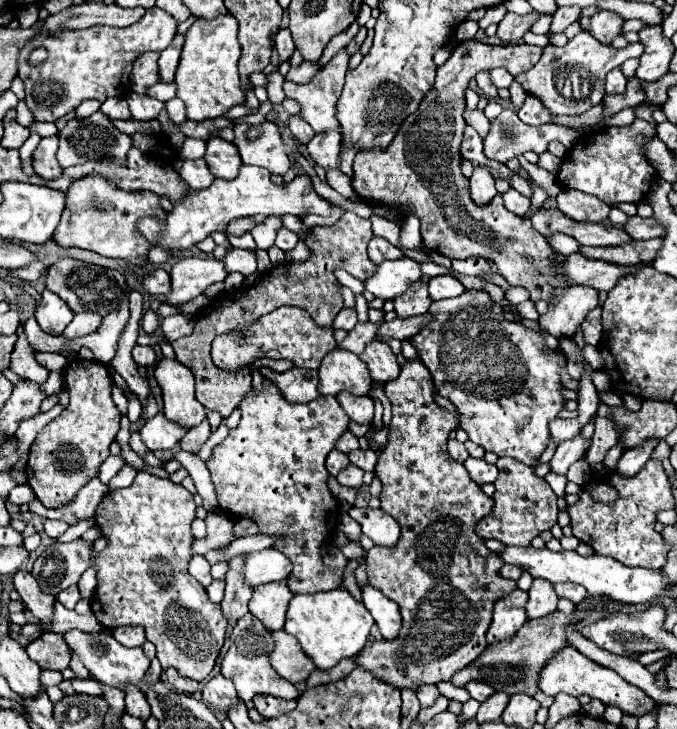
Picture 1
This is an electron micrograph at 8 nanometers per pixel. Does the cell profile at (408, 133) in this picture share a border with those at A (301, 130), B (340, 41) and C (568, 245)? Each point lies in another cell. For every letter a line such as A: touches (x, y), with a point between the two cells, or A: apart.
A: apart
B: apart
C: touches (550, 247)

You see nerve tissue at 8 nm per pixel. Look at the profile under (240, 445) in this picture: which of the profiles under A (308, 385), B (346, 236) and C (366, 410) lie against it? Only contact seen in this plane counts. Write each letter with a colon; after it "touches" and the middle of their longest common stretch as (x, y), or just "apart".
A: touches (285, 397)
B: touches (244, 395)
C: touches (343, 408)

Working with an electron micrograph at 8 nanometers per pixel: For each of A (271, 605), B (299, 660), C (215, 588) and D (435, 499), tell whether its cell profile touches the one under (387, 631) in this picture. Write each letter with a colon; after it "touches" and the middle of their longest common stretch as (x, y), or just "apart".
A: apart
B: apart
C: apart
D: touches (396, 604)

